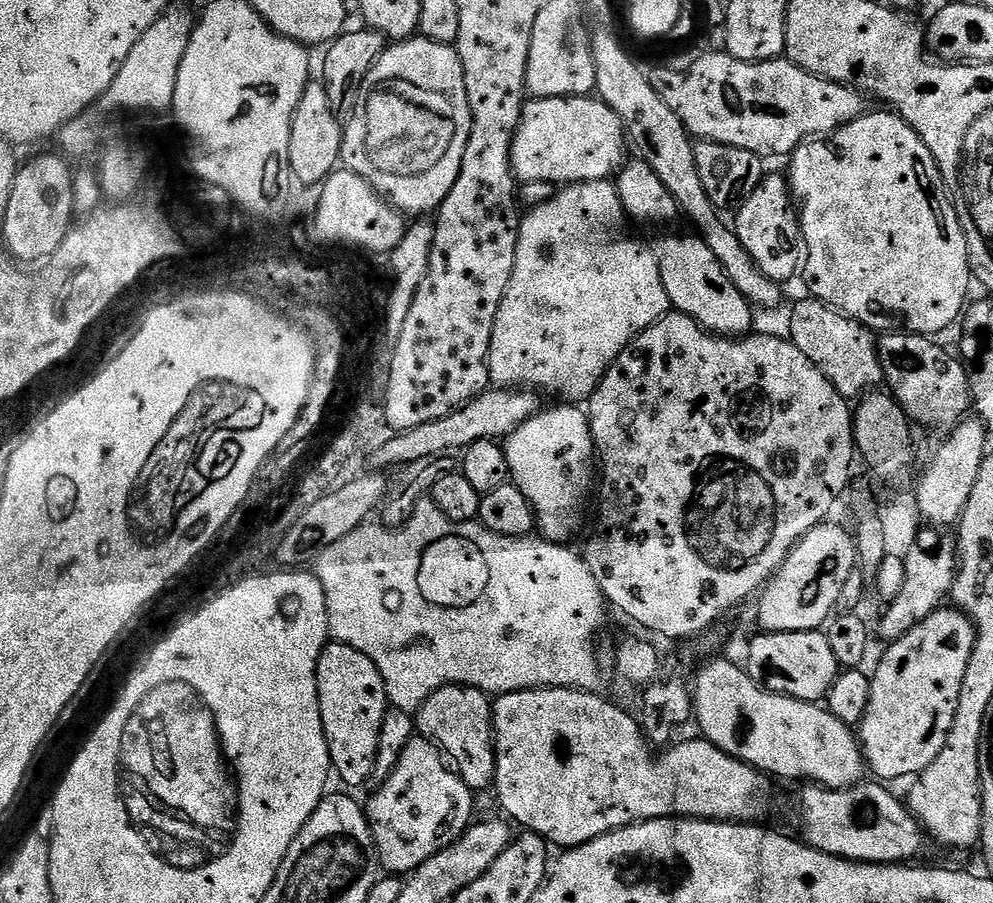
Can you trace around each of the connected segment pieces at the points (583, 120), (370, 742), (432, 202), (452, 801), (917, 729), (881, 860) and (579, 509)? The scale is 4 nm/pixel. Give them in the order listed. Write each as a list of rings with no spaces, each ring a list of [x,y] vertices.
[[[591,95],[532,98],[524,105],[520,125],[512,139],[512,174],[525,184],[550,182],[571,186],[607,180],[626,163],[624,144],[626,148],[622,122],[603,100]]]
[[[329,642],[318,658],[316,681],[318,706],[322,714],[326,746],[332,759],[332,771],[348,784],[367,785],[374,770],[374,758],[378,754],[382,718],[386,718],[390,707],[382,674],[378,666],[374,666],[366,654],[354,650],[354,646]]]
[[[419,34],[406,40],[389,43],[382,55],[374,62],[374,66],[370,66],[347,120],[342,128],[344,141],[340,147],[343,167],[348,168],[354,174],[358,174],[358,178],[366,181],[382,199],[387,200],[393,208],[404,213],[405,217],[424,218],[435,213],[442,206],[446,194],[450,194],[450,190],[454,190],[454,182],[458,182],[458,174],[462,170],[462,154],[466,154],[466,142],[470,138],[472,115],[470,114],[470,98],[466,98],[466,74],[462,70],[462,58],[453,45],[430,42],[426,37]]]
[[[414,738],[408,743],[406,750],[402,750],[402,758],[394,774],[390,774],[390,778],[386,778],[384,785],[375,789],[371,795],[368,804],[366,800],[368,825],[372,827],[379,867],[383,871],[385,868],[388,871],[385,873],[388,874],[415,872],[416,868],[425,864],[435,852],[439,852],[441,848],[450,847],[474,820],[472,816],[473,789],[464,785],[459,775],[449,767],[439,747],[433,741],[423,738]]]
[[[941,606],[936,609],[934,614],[930,614],[930,618],[926,618],[922,622],[918,622],[918,626],[914,626],[914,630],[910,630],[906,634],[902,634],[902,638],[891,641],[887,645],[888,653],[881,658],[876,664],[876,673],[873,671],[870,676],[868,686],[868,705],[866,706],[866,714],[860,719],[858,725],[858,739],[861,748],[864,749],[864,758],[867,767],[870,769],[877,781],[892,782],[888,780],[904,780],[915,778],[921,772],[925,772],[934,762],[934,758],[938,758],[938,754],[942,754],[942,746],[946,746],[946,738],[950,726],[954,722],[954,714],[958,710],[958,694],[962,694],[962,678],[966,678],[966,666],[970,662],[970,654],[974,650],[974,642],[976,641],[976,627],[972,625],[972,619],[966,613],[957,610],[952,606]]]
[[[861,782],[855,784],[853,788],[822,788],[819,786],[804,786],[800,792],[800,832],[804,843],[809,844],[811,848],[818,849],[819,852],[825,852],[831,856],[841,856],[844,860],[859,860],[862,864],[903,864],[905,862],[915,861],[915,856],[920,856],[924,852],[924,840],[926,841],[926,833],[919,820],[912,815],[907,803],[903,799],[900,800],[891,792],[891,787],[885,786],[880,782]]]
[[[568,404],[560,407],[548,411],[545,409],[532,416],[506,437],[502,447],[511,483],[516,484],[522,494],[526,494],[526,502],[530,502],[532,512],[536,515],[539,535],[555,544],[568,544],[584,520],[584,503],[588,500],[588,491],[594,488],[594,449],[587,413]]]

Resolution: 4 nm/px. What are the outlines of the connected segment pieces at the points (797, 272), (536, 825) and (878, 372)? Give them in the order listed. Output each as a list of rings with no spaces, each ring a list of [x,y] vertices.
[[[765,175],[758,190],[754,190],[754,194],[744,199],[734,219],[736,236],[742,242],[742,246],[746,246],[746,254],[754,258],[762,274],[779,278],[781,281],[792,280],[795,276],[797,279],[801,275],[806,255],[804,237],[800,234],[798,212],[794,207],[790,185],[783,175]]]
[[[531,688],[521,692],[505,692],[495,697],[492,706],[492,730],[496,741],[496,778],[494,781],[494,793],[500,799],[504,807],[503,815],[509,821],[517,820],[521,829],[533,832],[547,840],[549,845],[557,849],[567,850],[576,848],[594,839],[595,836],[604,836],[619,828],[625,828],[631,824],[643,824],[646,820],[667,820],[669,818],[691,818],[693,820],[718,820],[721,822],[739,822],[751,824],[764,822],[772,812],[772,784],[765,773],[758,771],[752,765],[726,754],[718,746],[703,738],[697,740],[684,740],[665,747],[661,756],[655,756],[648,739],[640,730],[640,721],[632,716],[624,708],[611,704],[600,692],[583,692],[577,688]]]
[[[807,299],[798,301],[792,308],[792,317],[788,320],[789,334],[787,333],[790,342],[798,346],[798,350],[802,350],[802,354],[806,354],[806,358],[810,358],[810,362],[814,362],[818,370],[822,370],[822,374],[826,374],[826,378],[832,383],[834,390],[838,390],[840,396],[860,398],[869,390],[879,389],[885,383],[884,368],[880,364],[878,340],[872,329],[864,327],[857,320],[852,320],[828,304],[823,304],[821,300]]]

